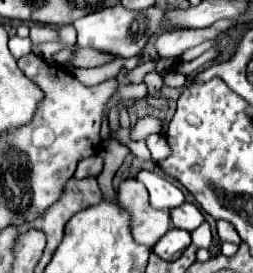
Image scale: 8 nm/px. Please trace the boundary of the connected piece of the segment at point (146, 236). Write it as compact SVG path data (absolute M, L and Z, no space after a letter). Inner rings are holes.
M126 179L120 187L118 187L118 205L124 205L124 209L128 209L130 217L132 217L132 237L136 243L140 245L148 245L154 247L154 243L170 229L172 221L170 221L170 213L168 211L158 211L150 205L148 201L148 191L144 189L144 185L138 179Z

